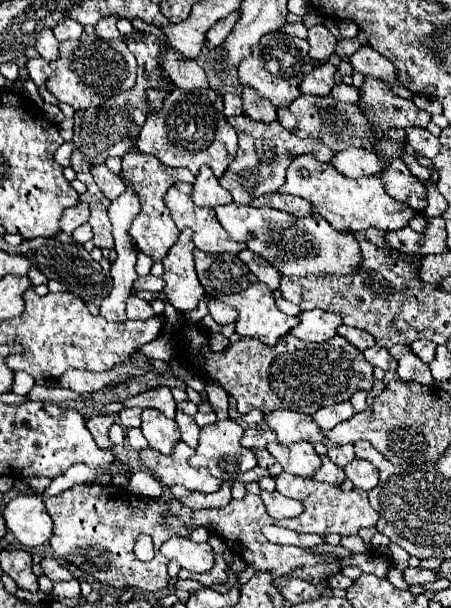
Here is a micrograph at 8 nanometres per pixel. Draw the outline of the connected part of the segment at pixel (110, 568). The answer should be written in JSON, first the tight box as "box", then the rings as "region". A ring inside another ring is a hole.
{"box":[45,485,193,591],"region":[[[75,485],[63,491],[57,497],[45,499],[47,511],[53,517],[55,529],[49,539],[51,549],[57,557],[73,563],[81,571],[93,575],[97,581],[115,587],[115,589],[141,589],[141,591],[161,591],[169,587],[167,575],[167,559],[161,555],[159,547],[171,537],[189,537],[193,527],[187,527],[169,511],[169,505],[161,499],[139,497],[139,503],[133,501],[123,487],[107,487],[107,485]],[[145,533],[155,543],[155,559],[149,563],[141,563],[133,555],[135,539]],[[85,549],[87,555],[73,555],[73,551]]]}

